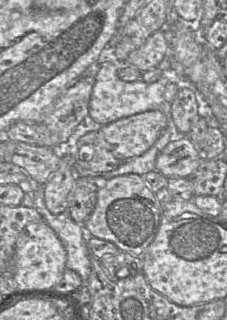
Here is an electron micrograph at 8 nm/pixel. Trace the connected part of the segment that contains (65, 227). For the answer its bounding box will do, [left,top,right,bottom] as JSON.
[21,183,91,283]

